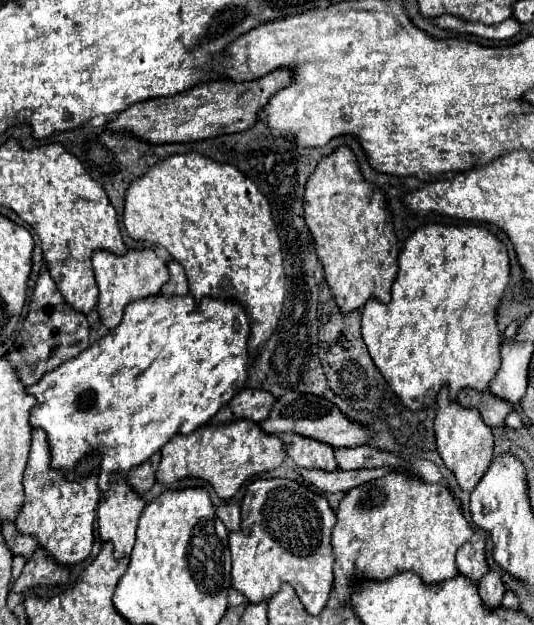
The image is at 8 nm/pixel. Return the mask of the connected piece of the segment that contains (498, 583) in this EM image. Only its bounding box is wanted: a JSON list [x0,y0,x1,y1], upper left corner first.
[479,570,505,608]

